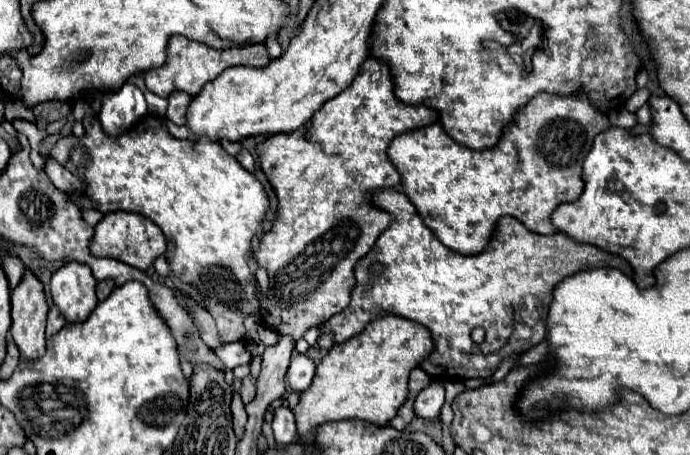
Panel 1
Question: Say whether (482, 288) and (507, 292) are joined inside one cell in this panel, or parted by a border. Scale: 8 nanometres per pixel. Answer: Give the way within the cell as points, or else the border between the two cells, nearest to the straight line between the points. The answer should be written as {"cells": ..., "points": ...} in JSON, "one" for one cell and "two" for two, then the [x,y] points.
{"cells":"one","points":[[493,293]]}

